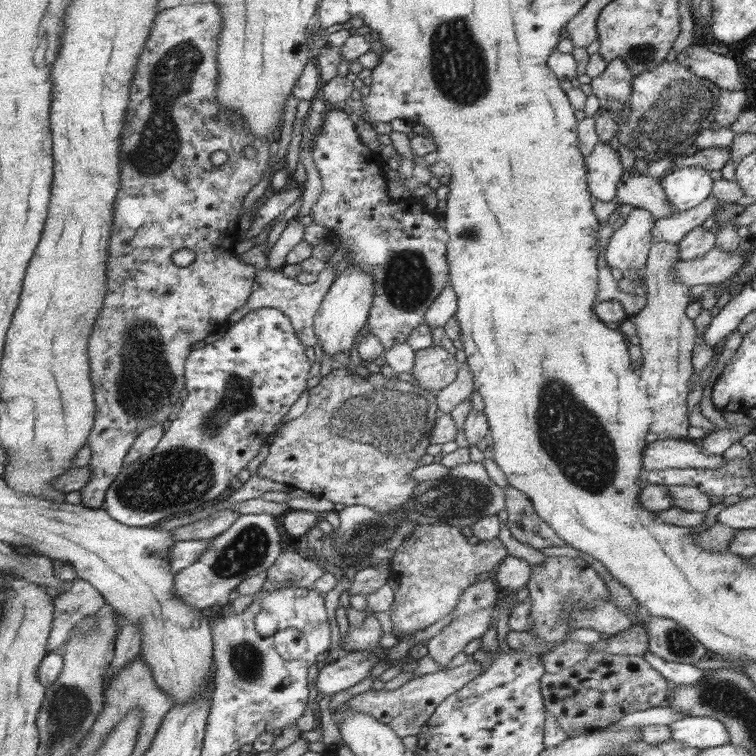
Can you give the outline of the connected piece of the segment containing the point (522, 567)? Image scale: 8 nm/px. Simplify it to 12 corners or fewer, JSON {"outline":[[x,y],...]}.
{"outline":[[508,555],[493,571],[501,593],[518,591],[532,567]]}

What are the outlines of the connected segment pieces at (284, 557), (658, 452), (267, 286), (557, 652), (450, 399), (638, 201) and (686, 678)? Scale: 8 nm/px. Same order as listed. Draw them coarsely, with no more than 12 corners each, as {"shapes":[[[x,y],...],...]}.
{"shapes":[[[288,547],[266,570],[261,592],[312,588],[326,570]],[[687,438],[657,439],[643,450],[644,472],[716,470],[728,462]],[[327,264],[312,284],[272,268],[257,269],[260,287],[230,324],[257,308],[275,308],[300,342],[317,343],[313,322],[333,283]],[[566,640],[541,656],[545,672],[576,664],[592,645]],[[465,362],[458,378],[436,400],[450,414],[475,391],[474,377]],[[624,171],[616,201],[651,212],[675,212],[660,179]],[[646,651],[644,660],[676,686],[705,677],[690,664],[670,662]]]}

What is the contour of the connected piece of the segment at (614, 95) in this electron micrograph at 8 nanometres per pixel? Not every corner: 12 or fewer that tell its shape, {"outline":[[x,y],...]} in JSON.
{"outline":[[615,59],[589,84],[603,106],[634,90],[627,62]]}

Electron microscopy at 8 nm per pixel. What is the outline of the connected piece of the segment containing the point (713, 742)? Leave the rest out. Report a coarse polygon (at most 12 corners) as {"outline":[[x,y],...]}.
{"outline":[[709,716],[669,724],[671,737],[700,749],[729,744],[726,727]]}

